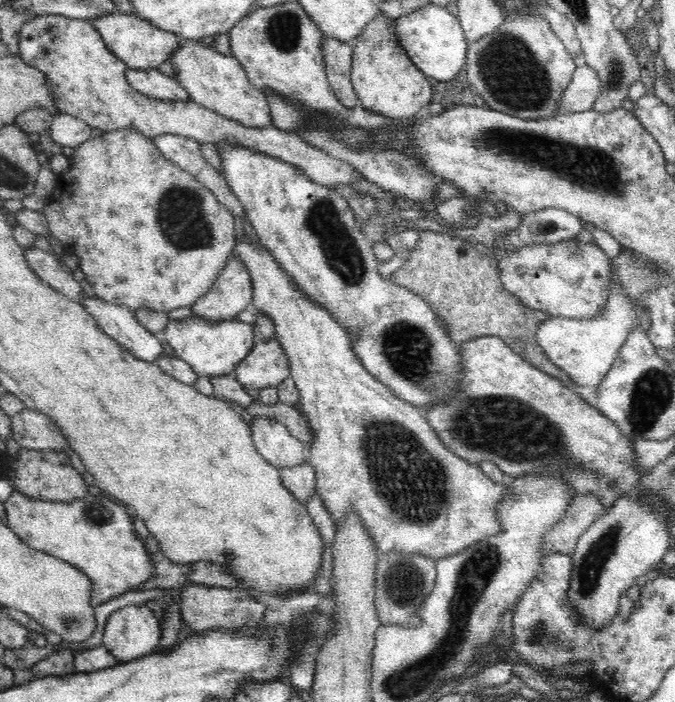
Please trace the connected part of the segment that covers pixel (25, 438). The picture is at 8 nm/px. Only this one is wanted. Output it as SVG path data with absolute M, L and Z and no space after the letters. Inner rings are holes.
M25 407L12 419L12 438L21 448L63 452L68 441L56 421L47 414Z

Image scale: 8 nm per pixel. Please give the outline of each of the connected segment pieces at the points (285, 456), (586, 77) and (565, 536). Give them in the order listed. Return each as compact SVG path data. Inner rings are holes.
M253 417L250 432L258 453L277 469L300 466L308 459L302 442L282 423Z
M586 64L577 66L572 74L570 86L564 90L560 104L556 104L556 114L574 114L593 110L594 100L600 94L600 77L598 71Z
M575 493L573 503L564 518L542 538L544 558L550 553L570 555L575 553L578 539L601 516L604 505L594 493Z

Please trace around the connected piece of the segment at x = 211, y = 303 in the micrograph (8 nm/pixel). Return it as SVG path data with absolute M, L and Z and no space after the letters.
M231 257L210 290L191 309L193 314L210 322L222 322L237 319L250 302L253 302L253 284L249 270L240 259Z

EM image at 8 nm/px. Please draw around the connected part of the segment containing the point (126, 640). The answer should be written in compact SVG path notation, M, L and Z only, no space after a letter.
M146 604L128 606L108 618L102 645L114 659L126 663L151 654L161 637L161 623Z

